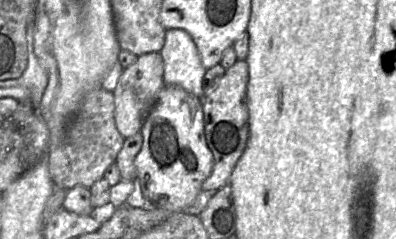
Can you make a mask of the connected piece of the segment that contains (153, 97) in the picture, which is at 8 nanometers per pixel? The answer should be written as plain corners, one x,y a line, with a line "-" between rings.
159,52
140,55
132,65
123,69
113,95
115,124
124,139
140,133
164,86
164,63

